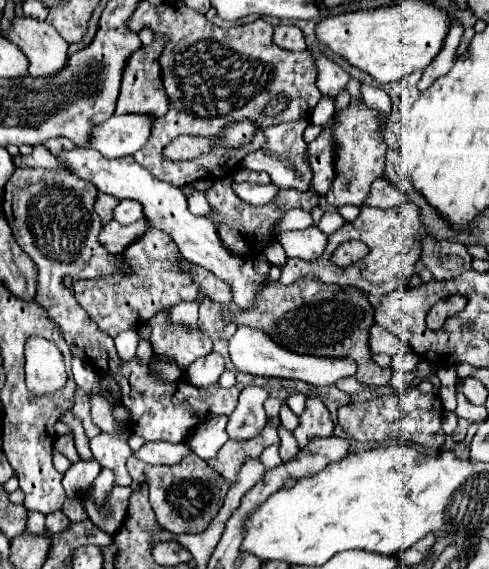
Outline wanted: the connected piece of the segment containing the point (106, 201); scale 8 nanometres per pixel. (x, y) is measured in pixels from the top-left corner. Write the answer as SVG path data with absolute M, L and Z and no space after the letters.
M104 192L98 194L98 198L96 198L96 212L98 212L98 216L102 218L104 224L108 224L114 218L114 208L118 204L120 204L120 200L116 200L114 196L108 196Z

